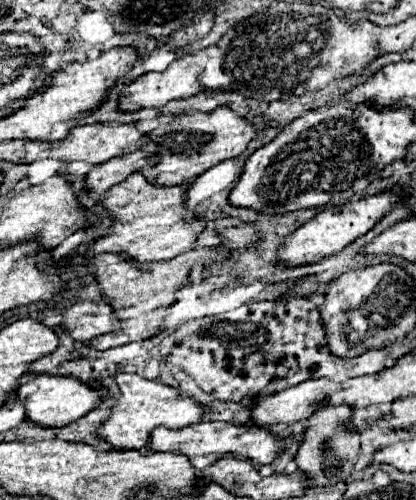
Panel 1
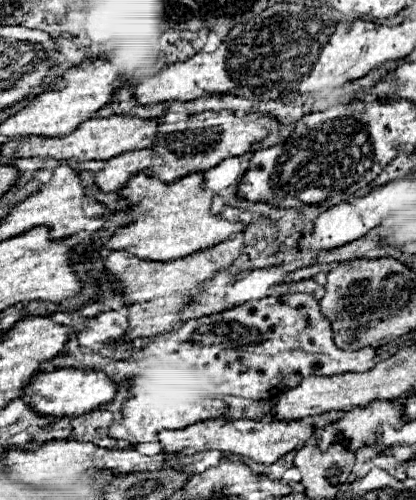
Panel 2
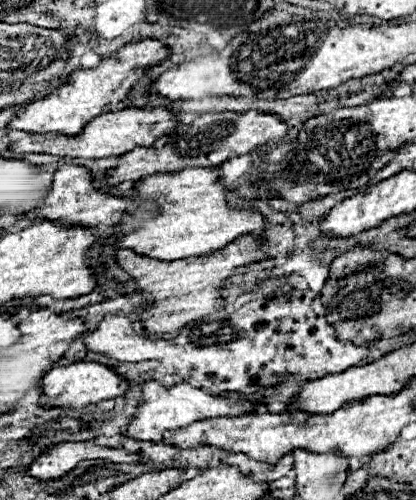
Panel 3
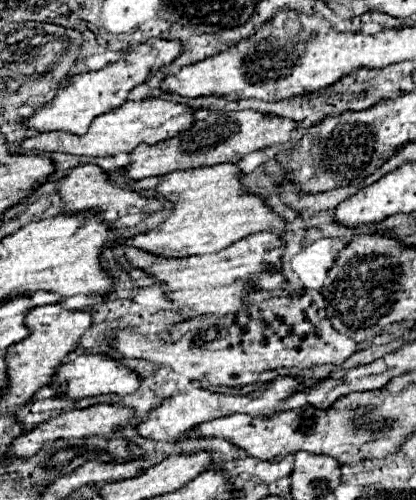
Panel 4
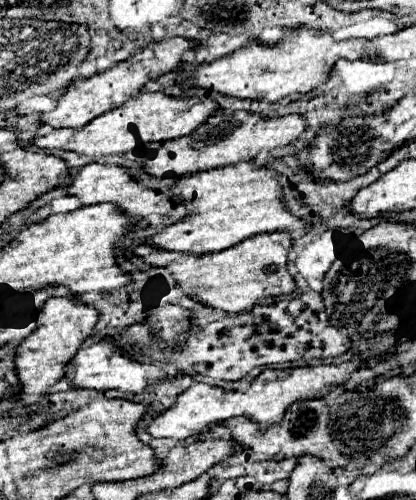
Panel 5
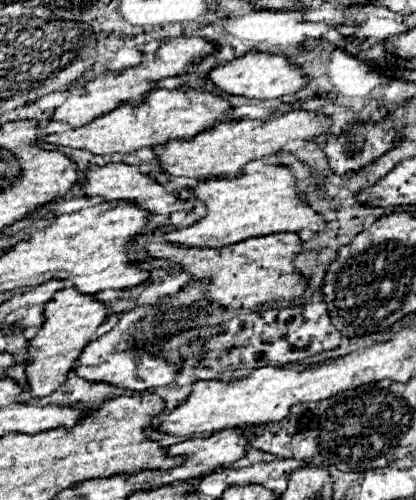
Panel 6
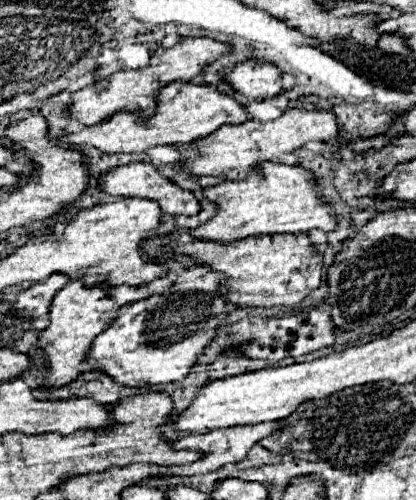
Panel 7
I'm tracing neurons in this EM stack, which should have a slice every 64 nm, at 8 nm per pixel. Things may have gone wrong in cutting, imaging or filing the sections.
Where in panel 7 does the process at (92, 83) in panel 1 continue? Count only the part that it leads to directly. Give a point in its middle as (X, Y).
(136, 91)

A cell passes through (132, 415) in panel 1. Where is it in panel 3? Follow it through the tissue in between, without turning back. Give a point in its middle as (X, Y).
(163, 411)

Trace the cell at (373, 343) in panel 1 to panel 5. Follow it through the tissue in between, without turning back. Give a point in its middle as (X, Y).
(385, 275)

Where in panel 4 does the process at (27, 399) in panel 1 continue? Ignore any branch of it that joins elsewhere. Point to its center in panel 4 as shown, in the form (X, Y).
(92, 374)

